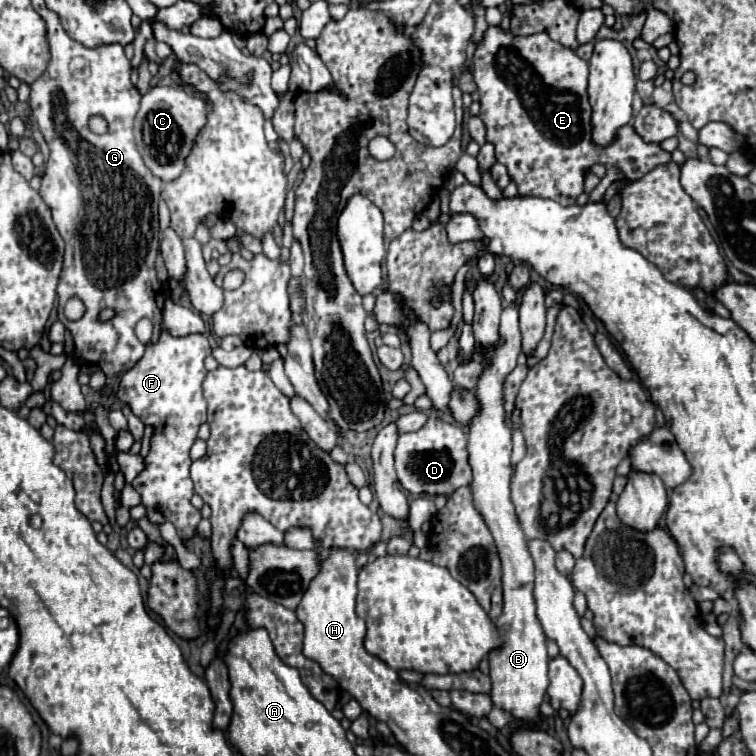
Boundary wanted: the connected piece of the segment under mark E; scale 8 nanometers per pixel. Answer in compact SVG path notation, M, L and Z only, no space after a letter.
M499 25L495 27L487 27L481 43L477 45L477 51L473 55L473 77L475 77L475 83L477 83L477 89L479 89L479 95L481 95L481 119L487 127L487 139L495 145L495 157L499 163L503 163L507 169L509 169L509 175L511 179L517 183L519 187L519 193L521 195L533 195L533 197L547 197L547 199L553 199L561 205L571 205L575 203L575 199L583 193L583 177L585 177L585 171L593 165L593 163L603 163L603 165L619 165L619 169L625 173L625 179L627 181L637 181L641 179L643 175L647 175L651 169L655 169L657 165L663 165L671 159L671 155L667 151L663 151L657 143L645 143L631 125L625 125L621 127L617 139L613 141L613 145L605 147L605 149L599 149L593 145L591 141L591 105L587 101L587 75L589 75L589 63L585 59L581 59L579 55L575 55L575 51L563 47L561 43L555 43L553 39L549 39L549 35L545 33L537 33L537 35L513 35L513 33L505 33Z

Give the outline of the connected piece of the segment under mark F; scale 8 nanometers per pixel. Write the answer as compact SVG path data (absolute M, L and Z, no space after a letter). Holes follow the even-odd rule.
M163 331L159 341L147 347L145 355L121 377L117 387L117 397L123 403L129 403L133 413L145 425L155 427L151 449L147 453L147 467L143 473L139 473L139 477L133 479L131 485L141 495L149 519L157 525L165 519L171 521L183 539L191 537L201 521L199 509L189 503L191 495L195 493L189 477L189 449L197 439L201 423L207 421L207 403L201 387L207 375L207 369L203 367L203 359L207 355L211 355L211 347L205 335L171 337L167 331ZM157 505L163 509L163 513L155 511Z

